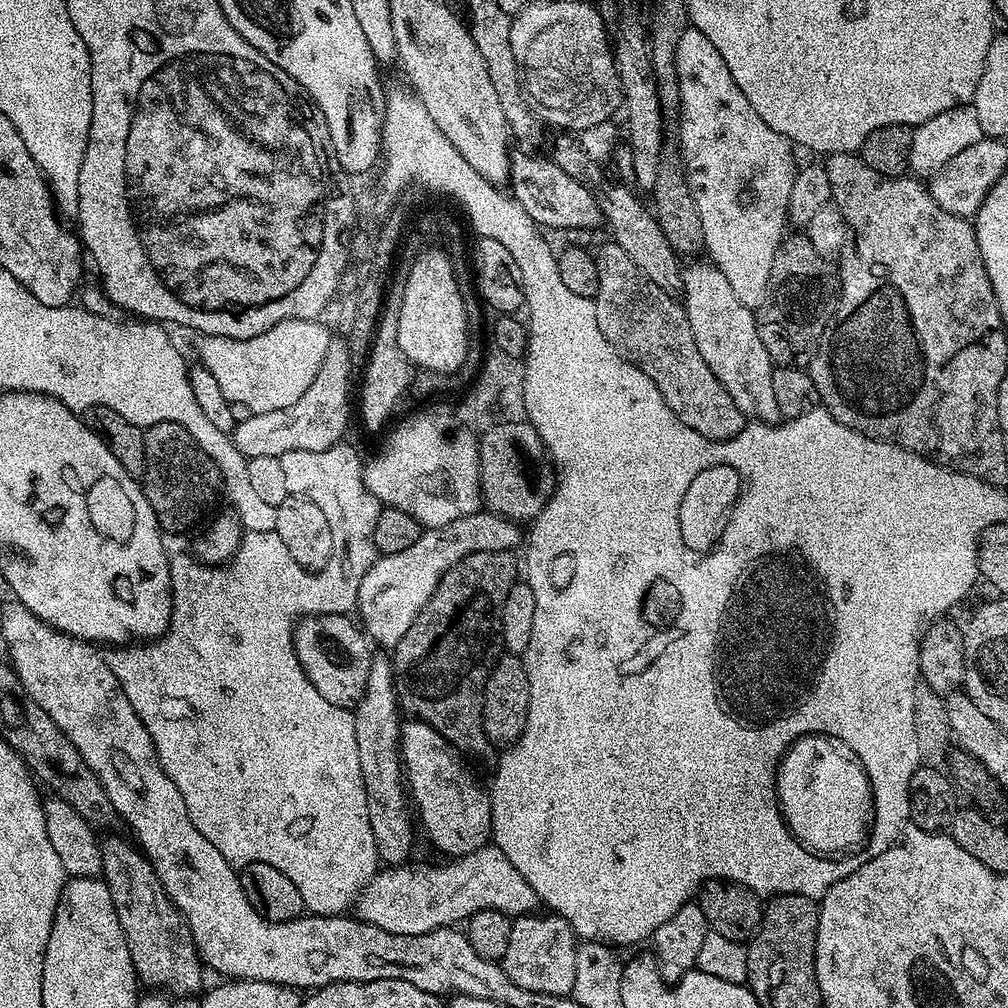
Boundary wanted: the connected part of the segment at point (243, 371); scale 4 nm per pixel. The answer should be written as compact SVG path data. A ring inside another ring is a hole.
M319 319L283 320L270 326L270 330L245 340L201 335L196 344L196 352L200 355L197 357L199 363L214 374L218 390L222 390L229 404L243 402L250 406L252 413L282 410L294 406L294 402L310 390L310 382L314 382L318 374L322 358L326 358L326 350L334 336L320 323Z

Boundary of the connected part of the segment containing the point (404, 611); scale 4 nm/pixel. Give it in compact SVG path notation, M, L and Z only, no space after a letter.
M481 510L466 518L454 518L454 522L446 522L446 526L421 531L418 542L406 546L406 550L398 550L398 554L381 555L362 578L356 599L356 608L360 612L358 620L369 641L376 643L377 640L387 650L395 649L406 630L410 630L414 618L418 618L426 602L430 602L440 579L455 564L470 554L516 550L522 544L520 528L517 521L507 516Z

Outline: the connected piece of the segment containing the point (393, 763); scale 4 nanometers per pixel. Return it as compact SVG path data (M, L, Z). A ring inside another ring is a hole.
M373 659L370 666L370 678L366 678L366 690L355 706L354 715L356 718L354 730L358 738L358 766L362 766L362 782L366 786L366 810L370 810L370 830L374 830L374 846L380 855L380 863L384 866L409 863L413 859L414 816L410 811L410 796L406 791L406 777L400 759L402 713L400 702L396 699L396 677L392 675L391 659Z

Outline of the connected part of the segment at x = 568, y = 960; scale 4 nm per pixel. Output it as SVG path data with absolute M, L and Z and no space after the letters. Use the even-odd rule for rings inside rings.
M529 914L512 920L510 946L506 946L502 967L506 970L510 982L522 986L522 990L555 996L569 995L575 982L577 937L561 916L540 915Z

